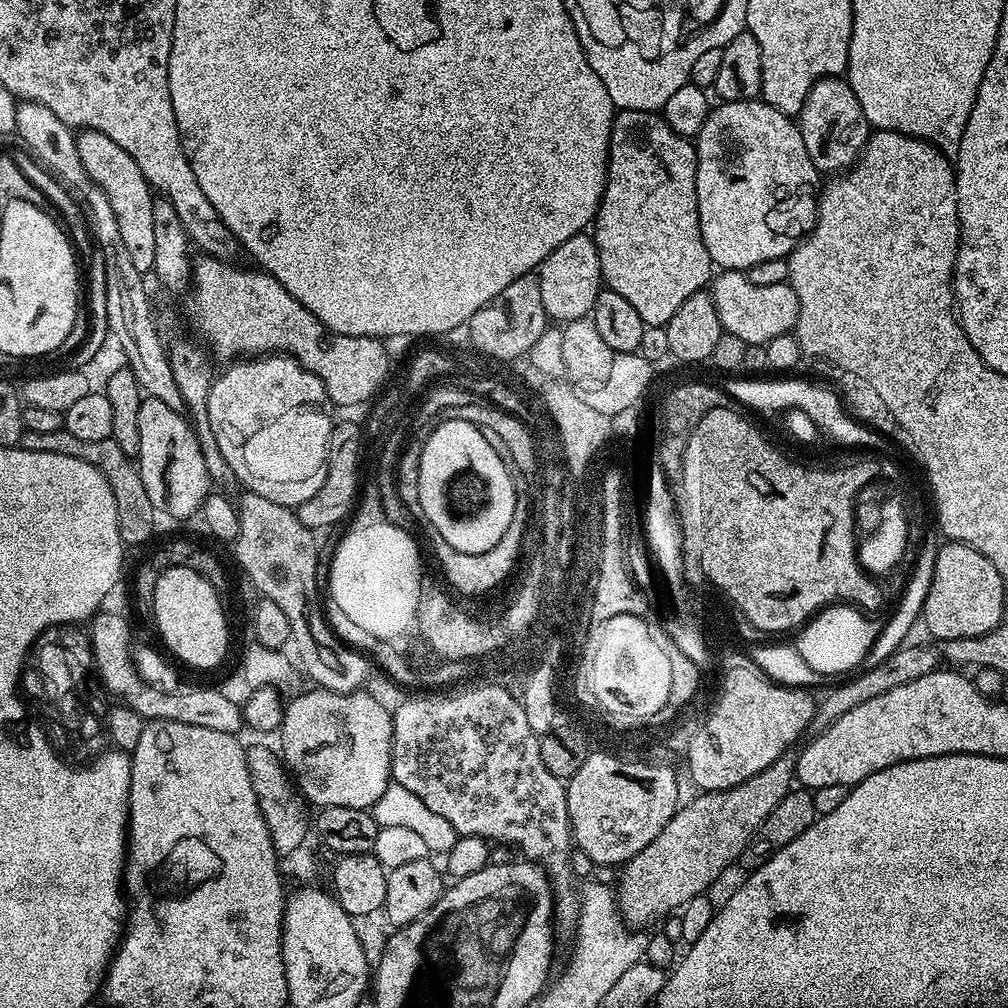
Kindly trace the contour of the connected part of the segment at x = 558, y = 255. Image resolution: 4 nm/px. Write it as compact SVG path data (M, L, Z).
M588 234L566 238L566 242L562 242L562 246L554 250L554 254L550 254L541 262L538 277L549 321L567 322L588 316L594 306L594 298L598 298L602 287L595 239Z

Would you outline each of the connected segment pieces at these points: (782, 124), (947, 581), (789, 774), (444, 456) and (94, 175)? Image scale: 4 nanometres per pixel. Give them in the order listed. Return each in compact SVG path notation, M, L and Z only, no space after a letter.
M763 99L725 100L717 103L709 111L702 130L694 137L696 145L696 197L698 198L698 218L702 238L706 242L706 250L710 254L713 265L720 270L746 270L750 266L758 266L758 262L770 262L770 258L783 260L792 255L796 245L812 231L816 224L818 207L818 189L822 184L821 173L817 172L810 154L806 154L806 142L802 142L800 125L795 119L765 104Z
M969 544L939 545L930 590L924 599L922 624L937 642L950 638L974 638L1000 627L1004 616L1006 582L994 566Z
M785 754L775 760L766 770L762 770L754 778L742 782L733 788L721 792L701 791L688 805L677 807L675 814L662 826L658 838L646 846L646 850L638 850L634 858L623 865L620 876L620 892L618 888L618 907L621 917L633 929L647 929L647 924L663 921L677 910L683 909L690 902L690 898L703 896L709 891L708 887L731 866L743 857L748 843L755 836L762 822L778 806L778 802L787 792L793 791L794 773L796 770L796 756Z
M449 418L443 420L442 423L434 430L434 434L430 434L430 438L426 442L426 446L418 452L418 459L420 458L420 473L416 476L416 492L414 492L415 499L420 500L422 504L422 516L432 523L432 528L441 536L447 543L449 549L462 551L464 554L480 555L484 551L490 550L499 539L502 538L502 534L506 533L506 528L514 518L515 508L515 492L514 485L510 482L509 475L506 474L506 469L502 464L501 459L497 454L494 454L494 449L483 438L481 429L470 421L466 421L461 418Z
M81 131L76 136L78 158L82 158L82 166L86 166L86 174L102 189L110 200L114 210L114 218L118 218L118 231L122 233L122 242L138 271L148 274L154 266L154 214L152 202L154 189L138 170L138 162L118 146L118 142L110 142L106 134L101 132Z

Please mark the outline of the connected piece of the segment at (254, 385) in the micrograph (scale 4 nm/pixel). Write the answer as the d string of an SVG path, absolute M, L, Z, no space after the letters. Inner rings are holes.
M269 354L266 356L257 356L255 358L240 358L235 362L229 363L224 373L217 375L212 381L212 389L208 395L208 409L210 410L210 426L214 426L214 438L218 438L218 450L222 450L222 458L226 458L226 462L230 462L230 470L234 470L237 481L247 491L258 494L262 498L270 498L270 502L278 502L282 506L290 509L299 508L302 502L306 502L310 498L314 498L314 494L318 494L318 490L322 490L322 486L328 477L328 447L330 446L330 438L334 427L334 419L328 413L330 409L330 401L326 390L322 386L322 382L314 374L310 374L310 370L306 370L293 356L285 356L283 354Z

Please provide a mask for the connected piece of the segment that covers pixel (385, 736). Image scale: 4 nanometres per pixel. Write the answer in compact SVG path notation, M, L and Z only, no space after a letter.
M313 687L312 692L301 691L295 695L285 707L284 721L280 723L278 738L280 738L279 751L287 770L294 777L296 788L309 805L317 809L326 806L354 806L355 808L366 808L372 810L380 798L386 794L390 781L392 780L392 712L384 709L368 690L357 690L354 692L331 692L325 688Z

